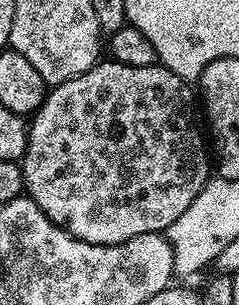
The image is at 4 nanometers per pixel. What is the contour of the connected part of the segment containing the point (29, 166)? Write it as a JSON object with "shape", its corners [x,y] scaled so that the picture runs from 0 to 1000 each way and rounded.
{"shape":[[[473,193],[414,197],[406,213],[351,233],[351,246],[222,282],[192,308],[192,331],[117,397],[117,469],[84,531],[109,603],[105,643],[130,646],[151,679],[167,679],[167,692],[184,692],[201,718],[218,718],[218,731],[234,731],[255,751],[285,757],[351,797],[498,803],[536,784],[569,784],[586,770],[690,767],[703,741],[736,731],[736,718],[753,718],[753,705],[787,692],[803,652],[837,639],[837,626],[887,577],[887,528],[883,518],[879,528],[862,518],[870,462],[854,436],[854,452],[845,452],[845,436],[828,426],[828,397],[812,387],[820,305],[816,295],[808,305],[795,292],[808,289],[770,259],[753,259],[753,246],[703,233],[669,210],[649,207],[619,220],[536,220],[536,207],[502,207]]]}

